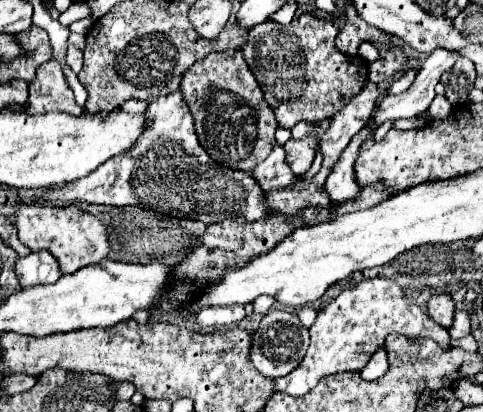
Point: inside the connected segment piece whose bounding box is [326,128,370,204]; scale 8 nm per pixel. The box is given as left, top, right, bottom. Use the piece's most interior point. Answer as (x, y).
(340, 186)

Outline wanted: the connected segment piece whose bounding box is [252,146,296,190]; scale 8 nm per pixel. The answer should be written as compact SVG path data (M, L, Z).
M276 146L272 154L252 170L252 176L260 184L262 190L272 190L276 186L282 188L296 182L296 176L292 174L292 170L288 168L284 160L282 146Z

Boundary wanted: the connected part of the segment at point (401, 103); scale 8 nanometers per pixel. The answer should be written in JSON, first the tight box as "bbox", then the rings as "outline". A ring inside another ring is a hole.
{"bbox":[374,50,458,128],"outline":[[[448,50],[432,52],[424,60],[422,70],[416,74],[416,80],[412,82],[412,86],[406,92],[398,94],[398,96],[386,96],[378,104],[378,112],[374,116],[374,128],[386,120],[416,118],[418,114],[426,112],[430,102],[436,96],[434,86],[440,82],[442,72],[452,68],[456,58],[458,58],[456,52],[448,52]]]}

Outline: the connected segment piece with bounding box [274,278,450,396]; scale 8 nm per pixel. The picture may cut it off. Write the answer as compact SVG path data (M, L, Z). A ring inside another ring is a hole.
M368 278L358 282L352 288L342 290L324 310L318 312L314 326L310 328L310 348L296 370L288 376L274 380L278 392L292 396L304 396L310 392L322 378L336 372L360 372L372 354L384 344L390 332L404 334L414 340L418 336L436 340L442 348L450 348L448 330L440 328L418 304L408 302L404 288L388 278Z

